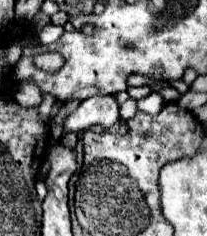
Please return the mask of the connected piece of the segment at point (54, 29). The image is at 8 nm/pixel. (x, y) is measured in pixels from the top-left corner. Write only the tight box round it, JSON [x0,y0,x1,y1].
[40,23,64,43]

